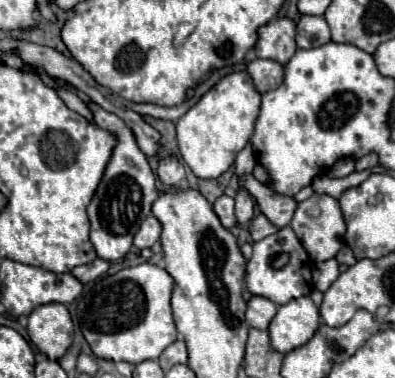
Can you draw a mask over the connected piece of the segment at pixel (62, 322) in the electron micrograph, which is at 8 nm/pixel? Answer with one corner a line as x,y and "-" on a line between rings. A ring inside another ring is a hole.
47,303
31,311
27,325
29,339
51,361
59,361
73,341
73,323
61,303

